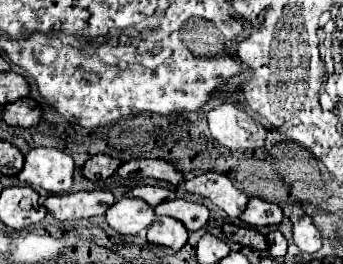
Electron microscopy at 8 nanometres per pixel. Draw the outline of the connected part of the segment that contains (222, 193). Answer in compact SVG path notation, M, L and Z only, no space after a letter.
M217 172L201 174L193 180L187 180L183 186L191 194L207 198L211 204L221 208L231 218L237 218L249 202L249 198L241 190L237 190L225 174L217 174Z

